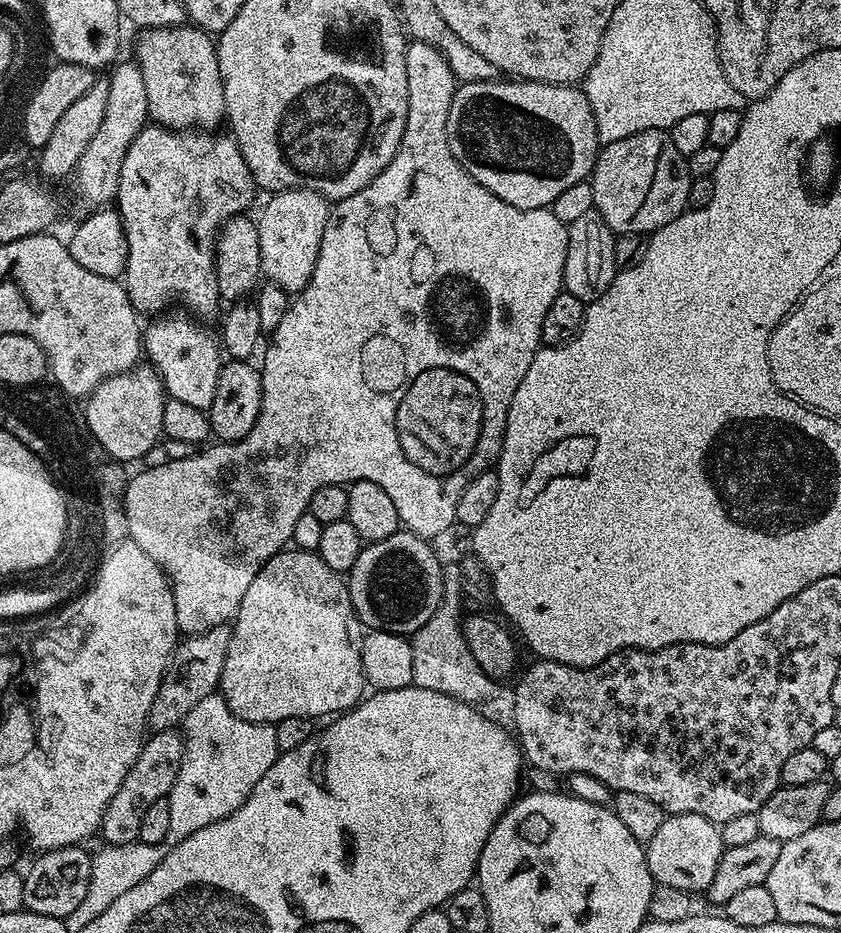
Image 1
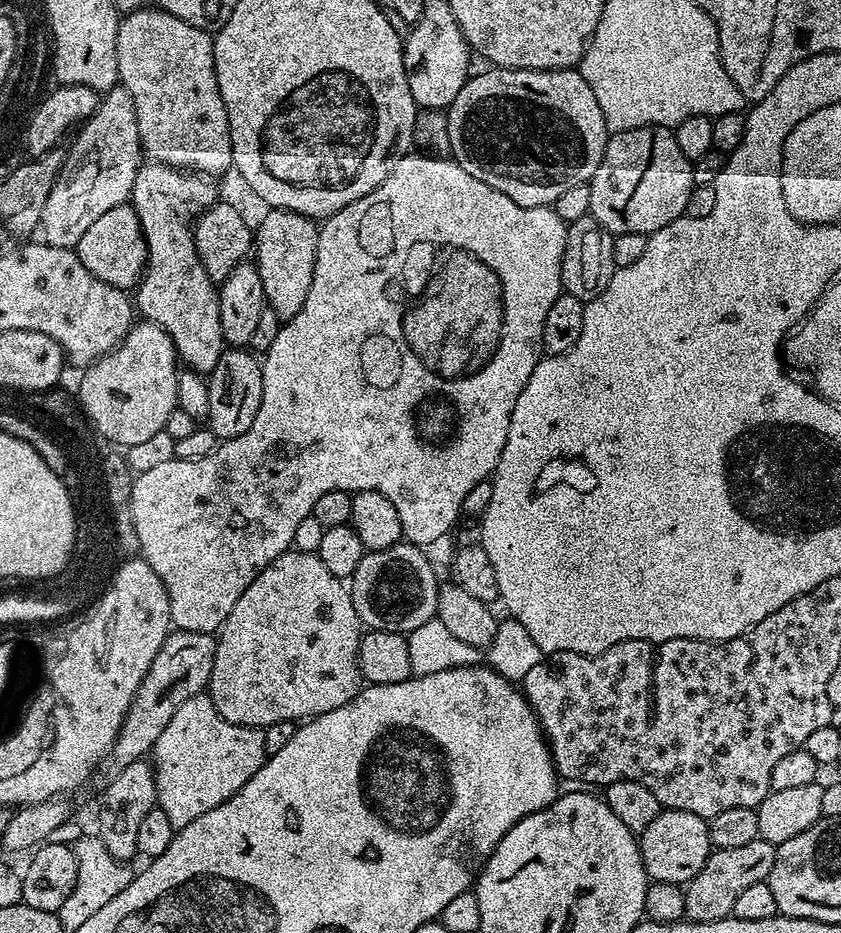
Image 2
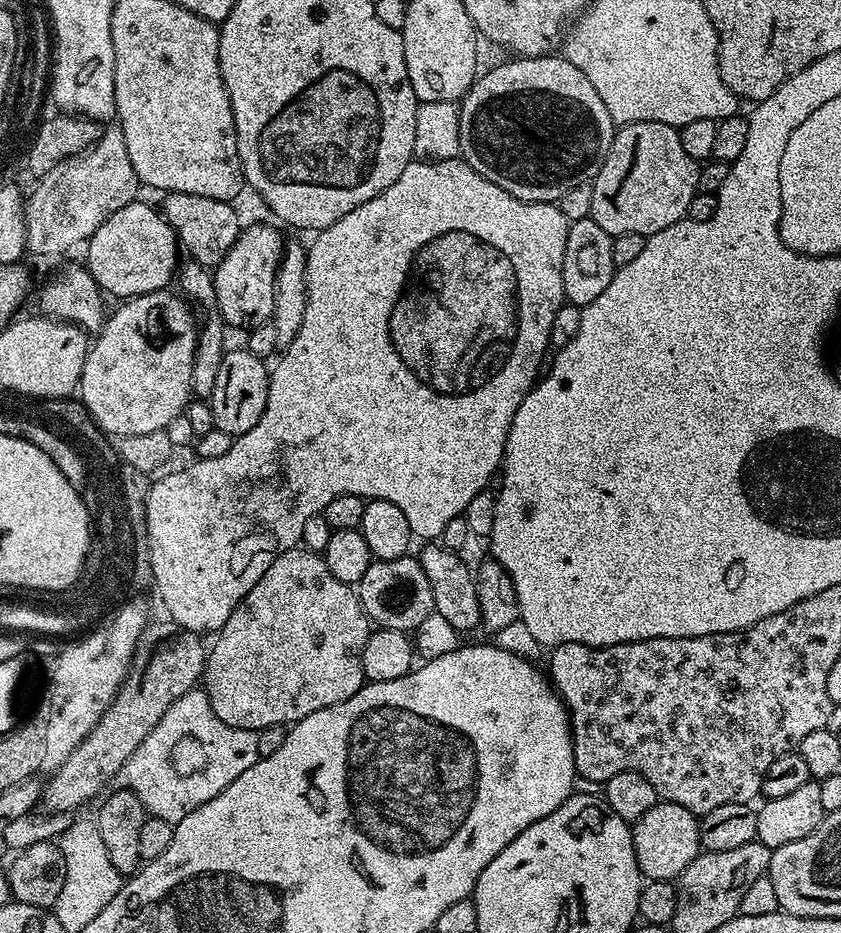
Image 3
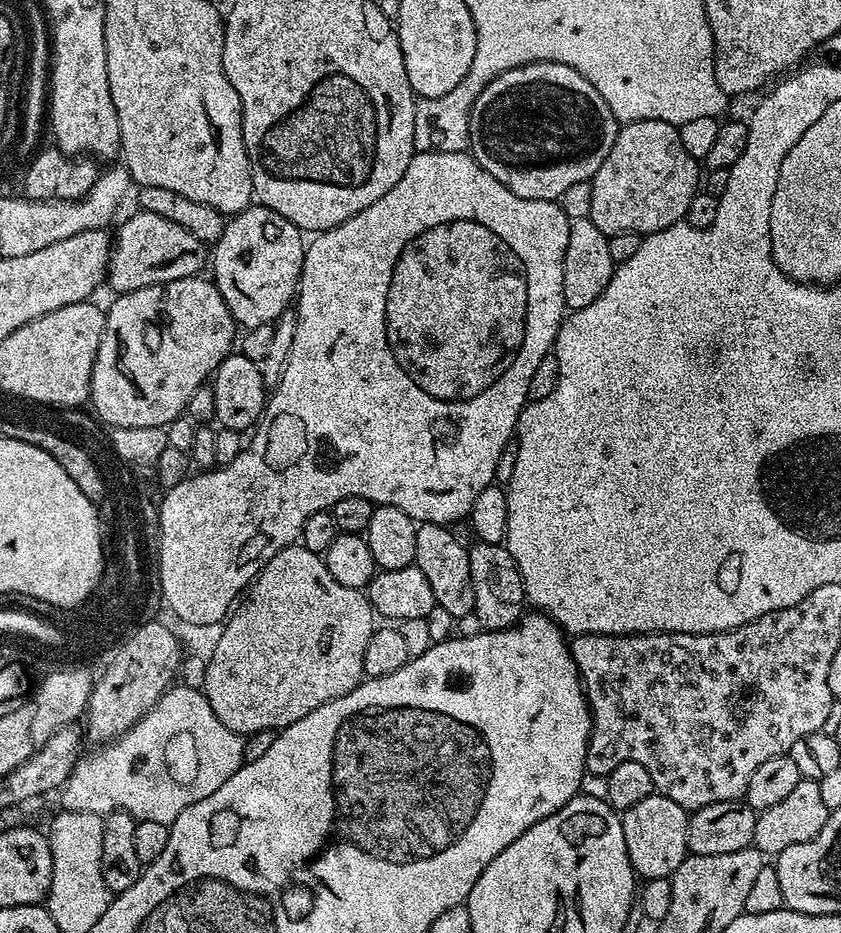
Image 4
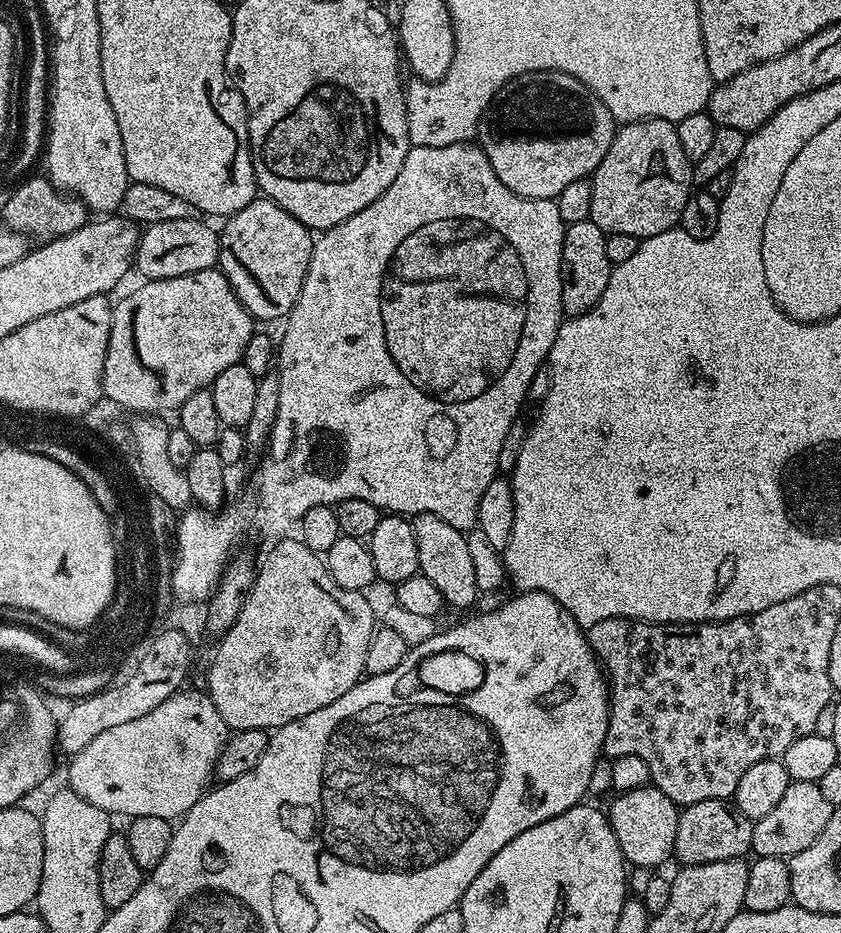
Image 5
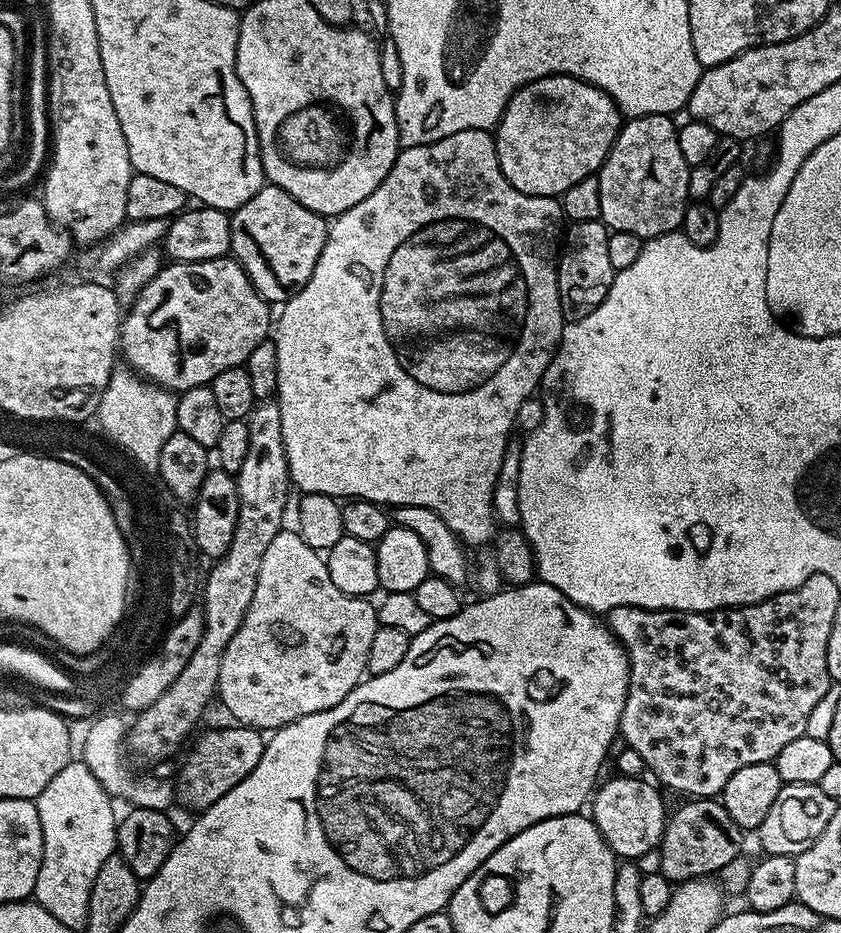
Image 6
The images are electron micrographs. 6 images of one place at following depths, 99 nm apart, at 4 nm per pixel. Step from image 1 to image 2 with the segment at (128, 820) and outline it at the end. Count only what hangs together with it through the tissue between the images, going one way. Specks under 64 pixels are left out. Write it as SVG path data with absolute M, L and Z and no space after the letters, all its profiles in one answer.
M147 759L130 762L121 772L111 777L112 781L104 788L100 796L100 841L114 859L121 862L132 862L137 859L138 830L142 818L157 807L156 774L153 765Z

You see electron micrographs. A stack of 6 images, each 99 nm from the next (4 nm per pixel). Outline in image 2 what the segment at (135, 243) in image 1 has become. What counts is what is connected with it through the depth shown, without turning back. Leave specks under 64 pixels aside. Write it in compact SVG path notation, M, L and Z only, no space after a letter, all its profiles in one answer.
M155 162L141 163L136 181L132 187L130 203L138 214L142 234L148 241L148 263L144 275L134 292L134 304L143 319L162 326L176 343L176 354L184 360L189 369L201 374L211 374L218 366L218 358L226 351L222 334L222 314L220 313L220 290L217 284L206 274L198 258L196 239L192 233L194 221L204 209L217 203L215 179L199 172L189 172L183 168L171 168L169 164Z

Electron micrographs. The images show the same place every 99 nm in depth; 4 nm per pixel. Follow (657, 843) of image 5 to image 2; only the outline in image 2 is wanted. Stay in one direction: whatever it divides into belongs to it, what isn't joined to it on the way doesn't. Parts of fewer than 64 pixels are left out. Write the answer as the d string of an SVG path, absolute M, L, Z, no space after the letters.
M673 808L662 810L658 818L654 818L654 822L650 822L650 826L646 826L646 830L639 833L638 843L649 881L674 882L681 886L687 886L696 877L698 870L706 866L706 858L714 851L708 833L708 821L698 818L698 814L686 814L686 810Z

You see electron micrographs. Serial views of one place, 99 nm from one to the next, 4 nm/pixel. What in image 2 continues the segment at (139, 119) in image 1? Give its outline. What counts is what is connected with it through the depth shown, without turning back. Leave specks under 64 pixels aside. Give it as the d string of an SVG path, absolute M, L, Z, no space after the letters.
M119 86L103 93L96 113L84 121L75 136L76 141L72 149L67 149L64 165L50 190L50 198L46 198L40 219L43 243L59 248L75 249L82 234L86 234L86 229L98 219L98 214L106 214L106 210L114 210L114 206L129 203L142 163L134 98Z

